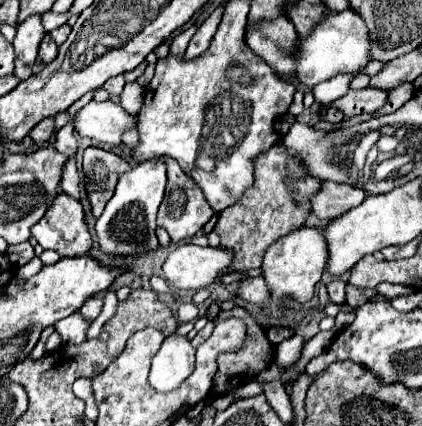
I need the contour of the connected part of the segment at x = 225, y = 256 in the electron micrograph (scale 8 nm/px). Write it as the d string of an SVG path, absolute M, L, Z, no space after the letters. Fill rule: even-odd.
M179 244L165 260L163 264L163 272L167 282L177 288L177 290L201 290L211 286L211 282L215 282L221 272L231 264L233 260L233 252L231 250L223 250L223 248L211 248L211 246L195 246L195 244Z

